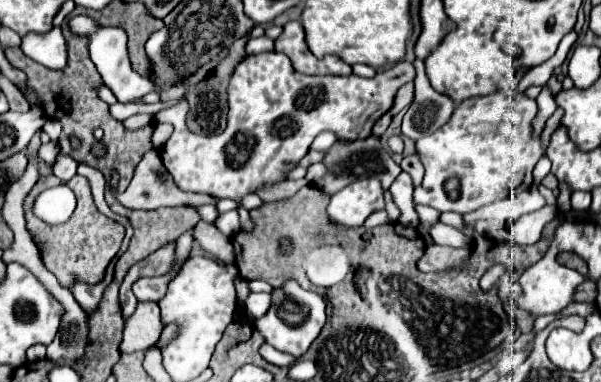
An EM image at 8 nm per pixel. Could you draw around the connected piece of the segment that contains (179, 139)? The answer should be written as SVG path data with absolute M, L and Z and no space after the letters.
M265 52L265 54L249 54L245 56L227 86L227 102L229 102L229 120L227 130L217 136L197 136L185 126L187 116L187 102L179 102L167 110L155 114L155 122L171 122L173 134L161 148L161 158L169 174L175 178L175 184L185 192L201 192L217 198L233 198L241 200L245 194L253 194L263 184L283 180L285 170L291 168L297 160L301 160L311 142L319 132L333 132L339 140L355 142L365 140L371 136L373 124L393 106L395 92L405 82L415 78L415 68L411 62L401 60L399 64L391 66L389 70L377 72L373 78L359 78L351 76L307 76L293 68L291 60L279 52Z

